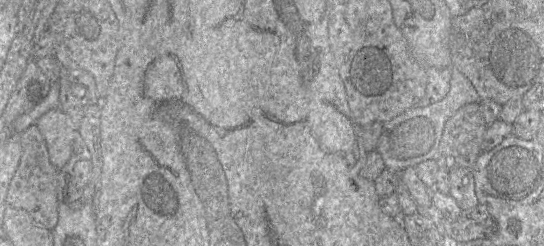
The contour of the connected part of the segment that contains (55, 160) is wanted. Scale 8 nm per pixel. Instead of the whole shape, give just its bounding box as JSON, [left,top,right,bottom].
[36,108,76,170]

